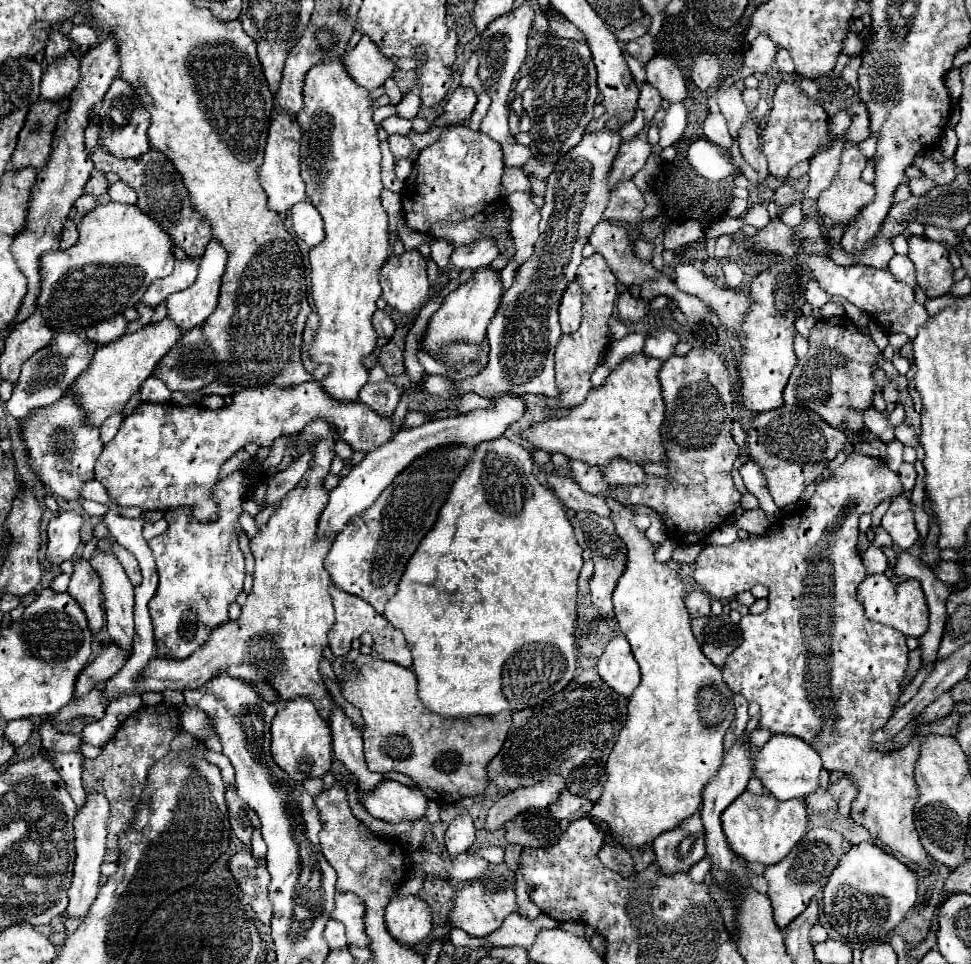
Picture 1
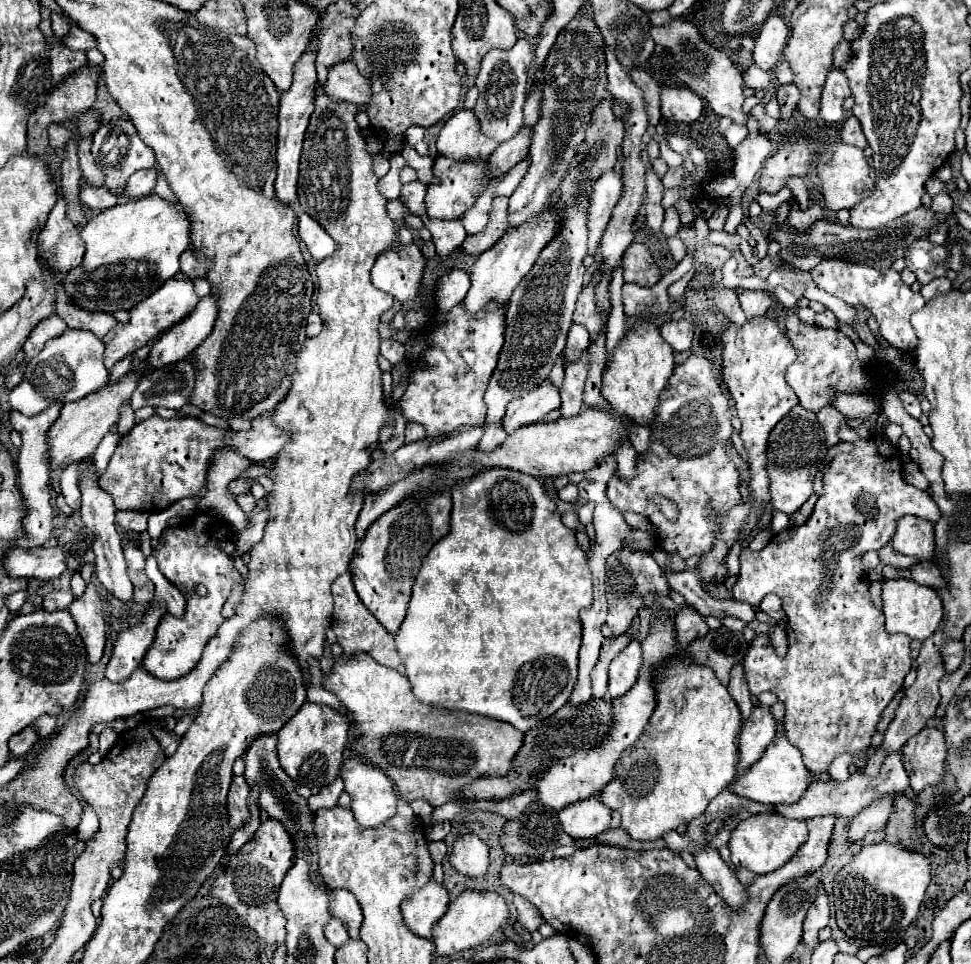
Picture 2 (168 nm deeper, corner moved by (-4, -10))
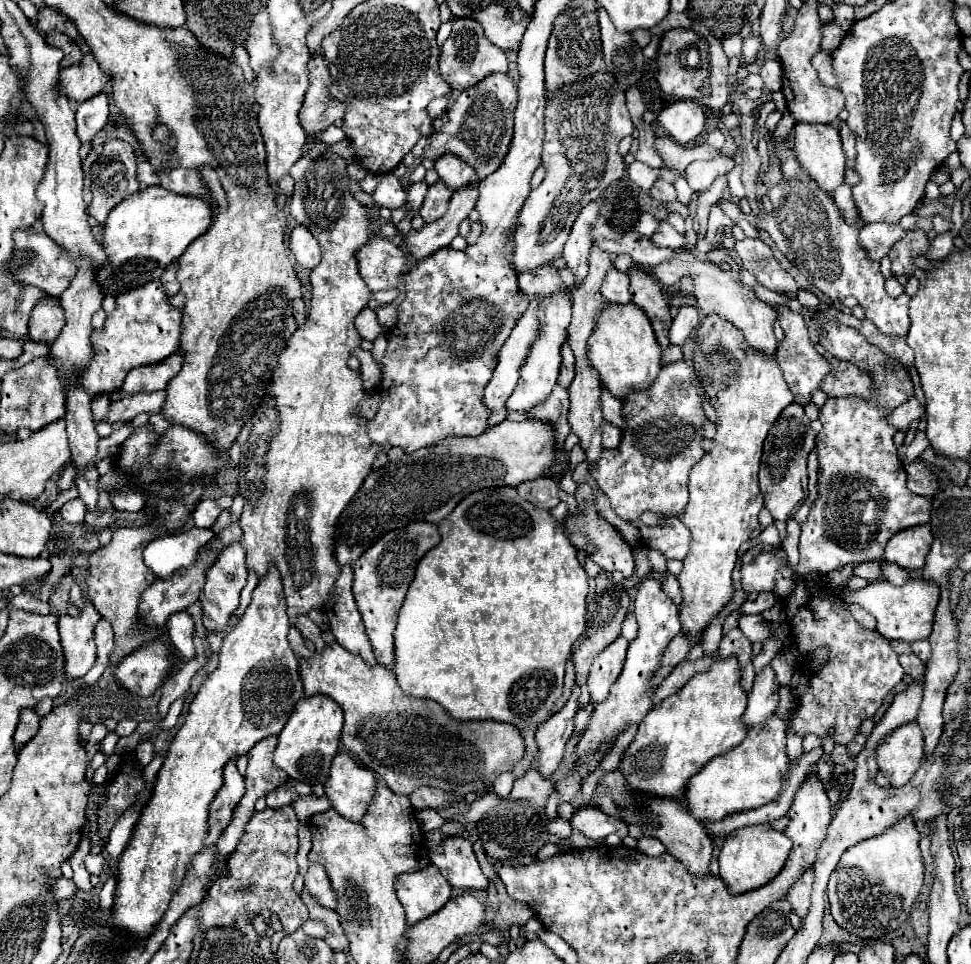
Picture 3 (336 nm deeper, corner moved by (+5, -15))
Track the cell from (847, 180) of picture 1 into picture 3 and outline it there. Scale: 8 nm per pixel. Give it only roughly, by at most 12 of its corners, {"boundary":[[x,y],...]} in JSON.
{"boundary":[[797,123],[799,163],[827,193],[843,183],[837,127]]}

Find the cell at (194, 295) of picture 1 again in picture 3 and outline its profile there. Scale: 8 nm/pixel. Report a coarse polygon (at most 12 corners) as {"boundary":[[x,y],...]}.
{"boundary":[[183,353],[137,367],[121,391],[127,395],[161,391],[181,371]]}

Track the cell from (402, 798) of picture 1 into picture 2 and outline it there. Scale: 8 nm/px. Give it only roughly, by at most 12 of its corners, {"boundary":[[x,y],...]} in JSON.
{"boundary":[[358,758],[342,766],[344,790],[360,826],[396,814],[390,778]]}

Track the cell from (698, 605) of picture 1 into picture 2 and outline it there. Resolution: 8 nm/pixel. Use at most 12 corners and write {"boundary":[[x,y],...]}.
{"boundary":[[692,606],[674,618],[682,646],[708,632],[706,618]]}

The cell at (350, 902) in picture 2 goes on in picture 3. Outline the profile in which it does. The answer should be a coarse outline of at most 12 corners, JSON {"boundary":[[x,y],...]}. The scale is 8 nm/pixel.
{"boundary":[[309,863],[305,889],[319,905],[335,909],[335,895],[321,863]]}

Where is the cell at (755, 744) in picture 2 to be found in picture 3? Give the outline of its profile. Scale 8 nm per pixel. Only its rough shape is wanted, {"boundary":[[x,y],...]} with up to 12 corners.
{"boundary":[[771,665],[755,675],[743,721],[763,723],[779,703]]}

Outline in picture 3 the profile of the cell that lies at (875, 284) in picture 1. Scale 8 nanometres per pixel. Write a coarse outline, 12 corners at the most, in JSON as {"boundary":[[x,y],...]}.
{"boundary":[[789,111],[771,141],[783,179],[747,221],[831,301],[853,295],[881,333],[907,335],[909,295],[797,163]]}

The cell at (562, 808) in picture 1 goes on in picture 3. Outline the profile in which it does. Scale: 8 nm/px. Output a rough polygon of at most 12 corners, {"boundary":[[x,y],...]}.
{"boundary":[[593,807],[577,811],[571,827],[597,843],[611,833],[625,839],[621,819]]}

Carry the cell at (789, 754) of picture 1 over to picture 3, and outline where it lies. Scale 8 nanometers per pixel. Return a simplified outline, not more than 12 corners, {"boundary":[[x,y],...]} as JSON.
{"boundary":[[777,713],[685,789],[699,821],[777,799],[789,757]]}

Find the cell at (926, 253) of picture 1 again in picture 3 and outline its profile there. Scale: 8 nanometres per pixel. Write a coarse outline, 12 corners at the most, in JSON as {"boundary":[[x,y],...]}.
{"boundary":[[907,231],[889,251],[893,273],[911,277],[913,259],[925,255],[929,239]]}

